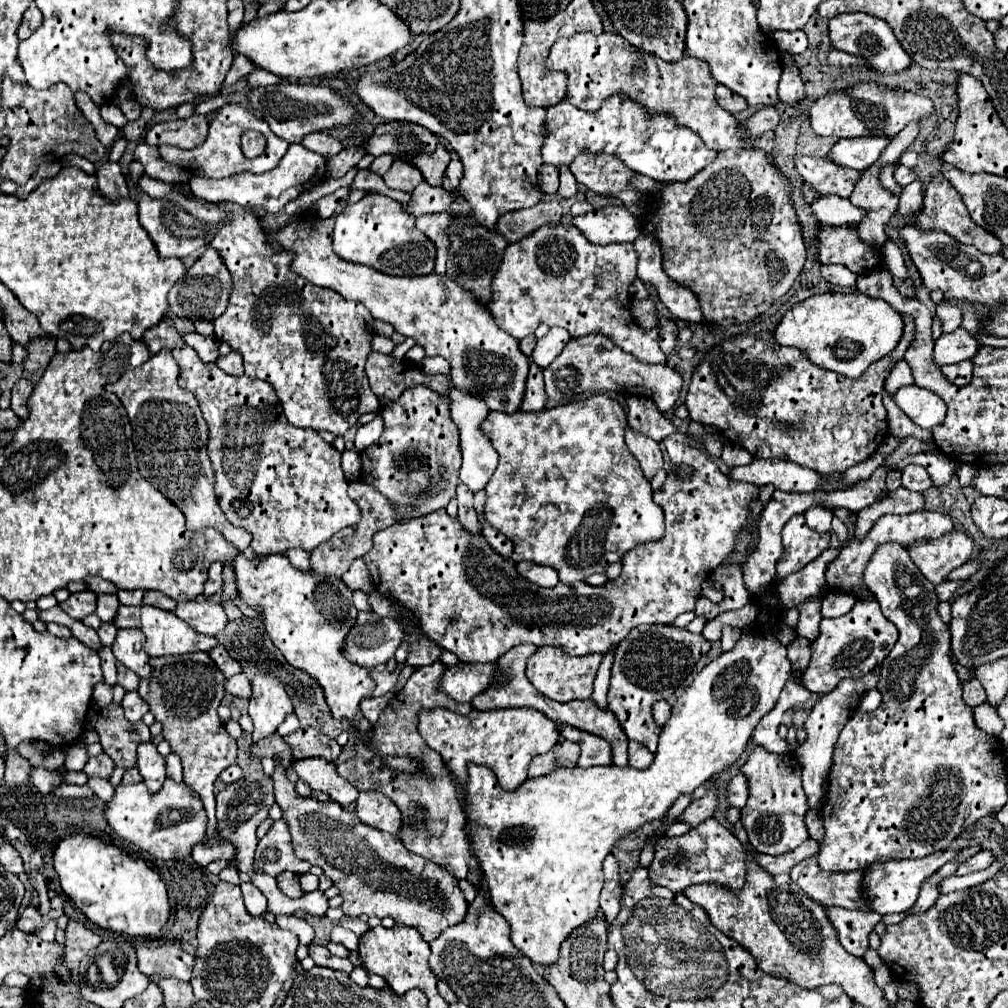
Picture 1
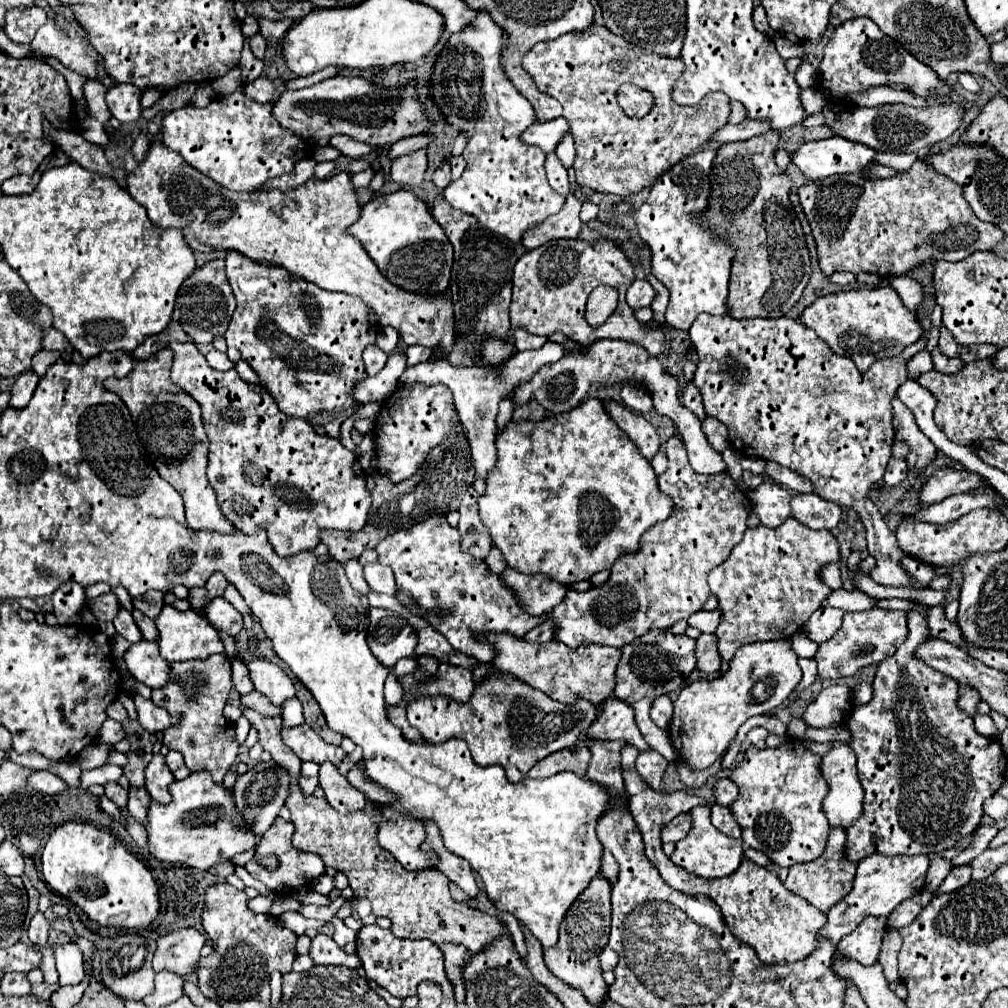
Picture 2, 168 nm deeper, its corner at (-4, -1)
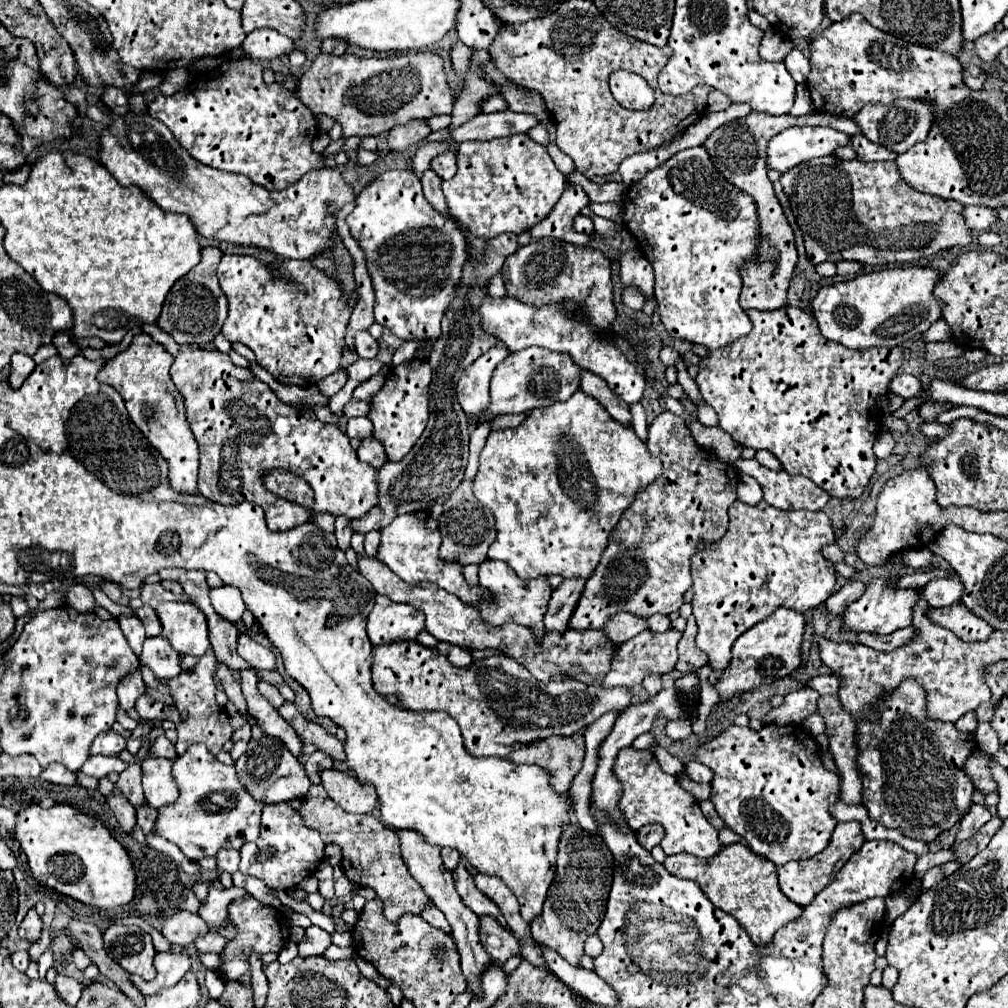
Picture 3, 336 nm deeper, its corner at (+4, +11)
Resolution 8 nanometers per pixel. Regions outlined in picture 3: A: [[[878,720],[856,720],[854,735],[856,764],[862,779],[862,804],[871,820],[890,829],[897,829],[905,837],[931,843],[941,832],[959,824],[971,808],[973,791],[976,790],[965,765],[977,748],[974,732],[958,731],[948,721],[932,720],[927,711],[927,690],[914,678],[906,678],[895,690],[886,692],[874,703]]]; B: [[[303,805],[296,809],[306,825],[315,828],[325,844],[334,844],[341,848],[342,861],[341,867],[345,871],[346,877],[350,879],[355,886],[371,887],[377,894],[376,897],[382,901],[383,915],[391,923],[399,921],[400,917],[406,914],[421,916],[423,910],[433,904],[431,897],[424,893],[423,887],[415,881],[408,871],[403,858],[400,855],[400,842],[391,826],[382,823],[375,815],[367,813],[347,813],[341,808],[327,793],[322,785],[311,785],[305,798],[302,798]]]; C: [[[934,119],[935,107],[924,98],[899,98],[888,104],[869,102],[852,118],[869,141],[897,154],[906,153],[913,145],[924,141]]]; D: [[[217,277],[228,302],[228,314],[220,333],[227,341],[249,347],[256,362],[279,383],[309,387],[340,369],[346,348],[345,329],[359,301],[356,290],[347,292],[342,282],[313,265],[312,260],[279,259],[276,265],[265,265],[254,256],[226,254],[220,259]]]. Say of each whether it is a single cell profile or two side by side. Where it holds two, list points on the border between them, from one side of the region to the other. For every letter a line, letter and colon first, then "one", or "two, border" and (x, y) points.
A: one
B: one
C: one
D: one

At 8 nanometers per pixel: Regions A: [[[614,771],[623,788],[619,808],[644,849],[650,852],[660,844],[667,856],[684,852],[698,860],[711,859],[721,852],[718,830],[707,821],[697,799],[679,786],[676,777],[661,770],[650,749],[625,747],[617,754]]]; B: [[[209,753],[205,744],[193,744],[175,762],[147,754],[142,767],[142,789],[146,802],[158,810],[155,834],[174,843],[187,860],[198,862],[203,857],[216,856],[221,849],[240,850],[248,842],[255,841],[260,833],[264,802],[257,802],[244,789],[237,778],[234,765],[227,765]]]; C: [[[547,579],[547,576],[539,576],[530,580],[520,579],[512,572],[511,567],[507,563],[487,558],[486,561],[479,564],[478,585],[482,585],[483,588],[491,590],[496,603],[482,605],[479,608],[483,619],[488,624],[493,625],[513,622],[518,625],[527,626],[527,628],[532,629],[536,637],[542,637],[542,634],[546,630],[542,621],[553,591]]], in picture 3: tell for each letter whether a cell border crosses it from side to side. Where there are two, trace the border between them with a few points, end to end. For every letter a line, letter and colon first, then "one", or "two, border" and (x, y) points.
A: two, border (637, 832), (645, 824), (657, 822), (663, 828), (660, 844)
B: two, border (173, 761), (171, 776), (178, 794), (173, 802), (165, 804), (158, 810)
C: one

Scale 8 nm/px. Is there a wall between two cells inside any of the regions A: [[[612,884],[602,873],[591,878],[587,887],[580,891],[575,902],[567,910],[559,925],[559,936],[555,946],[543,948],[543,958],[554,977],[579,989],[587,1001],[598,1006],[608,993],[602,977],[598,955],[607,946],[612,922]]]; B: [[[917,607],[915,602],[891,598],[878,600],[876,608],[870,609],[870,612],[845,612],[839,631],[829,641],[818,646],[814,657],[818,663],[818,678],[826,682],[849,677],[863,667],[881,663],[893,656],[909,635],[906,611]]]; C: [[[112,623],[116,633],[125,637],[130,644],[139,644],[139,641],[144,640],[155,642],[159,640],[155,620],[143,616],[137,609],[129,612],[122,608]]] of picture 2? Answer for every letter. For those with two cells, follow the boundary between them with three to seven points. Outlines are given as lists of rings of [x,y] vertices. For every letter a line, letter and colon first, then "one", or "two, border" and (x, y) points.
A: one
B: two, border (876, 608), (899, 609), (905, 612)
C: two, border (132, 612), (131, 616), (144, 639)

